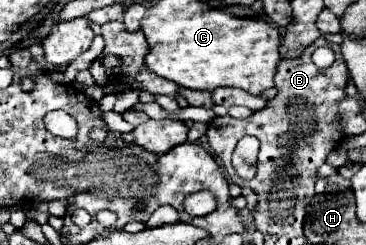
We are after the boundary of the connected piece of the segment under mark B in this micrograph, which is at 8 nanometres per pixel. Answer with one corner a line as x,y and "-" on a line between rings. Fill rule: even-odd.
319,37
315,43
305,47
301,57
281,59
281,65
277,67
277,75
275,75
275,89
279,93
275,99
267,103
267,107
263,107
261,111
255,111
247,119
235,119
231,115
215,117
207,127
209,147
223,163
231,181
237,183
239,187
249,185
249,189
257,193
259,201
267,201
273,197
289,197
289,193
293,193
293,181
297,181
297,193
293,193
295,199
315,195
313,183
317,179
319,165
323,165
327,155
333,149
341,147
345,141
339,103
347,99
347,93
345,93
347,81
349,81
349,73
345,69
345,61
341,57
339,45
329,43
323,37
-
323,45
335,51
335,61
327,69
319,69
311,61
311,53
-
245,135
255,135
261,141
259,169
253,181
239,179
231,165
231,153
237,141

